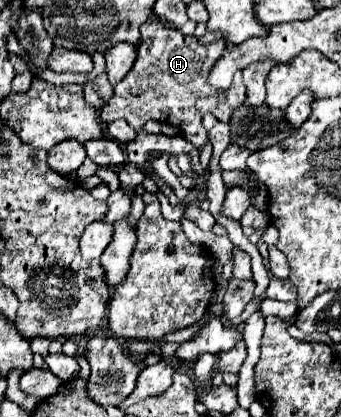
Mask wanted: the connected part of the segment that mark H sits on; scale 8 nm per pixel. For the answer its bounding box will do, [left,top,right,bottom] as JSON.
[98,22,246,148]

